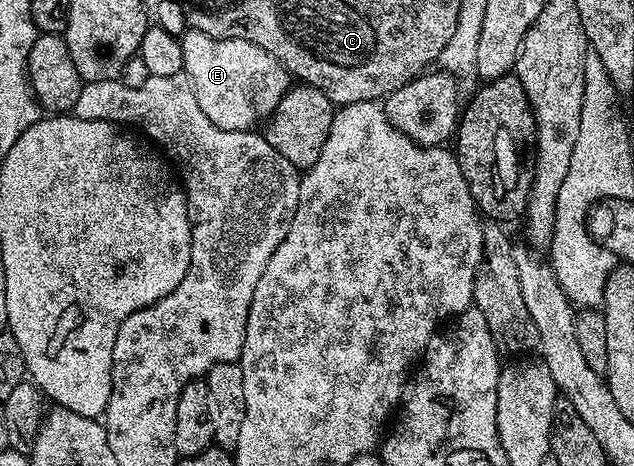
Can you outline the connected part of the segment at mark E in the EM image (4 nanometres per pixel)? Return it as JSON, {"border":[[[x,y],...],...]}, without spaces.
{"border":[[[187,30],[184,33],[181,36],[183,72],[191,79],[197,102],[201,106],[201,110],[205,110],[205,118],[209,118],[209,122],[221,126],[221,130],[246,132],[254,129],[255,123],[259,119],[262,121],[264,118],[269,118],[273,114],[273,110],[277,110],[277,102],[281,102],[281,98],[287,93],[288,88],[292,87],[293,76],[288,72],[287,67],[277,58],[273,58],[273,54],[261,50],[261,46],[241,38],[218,40],[209,34],[194,30]]]}

